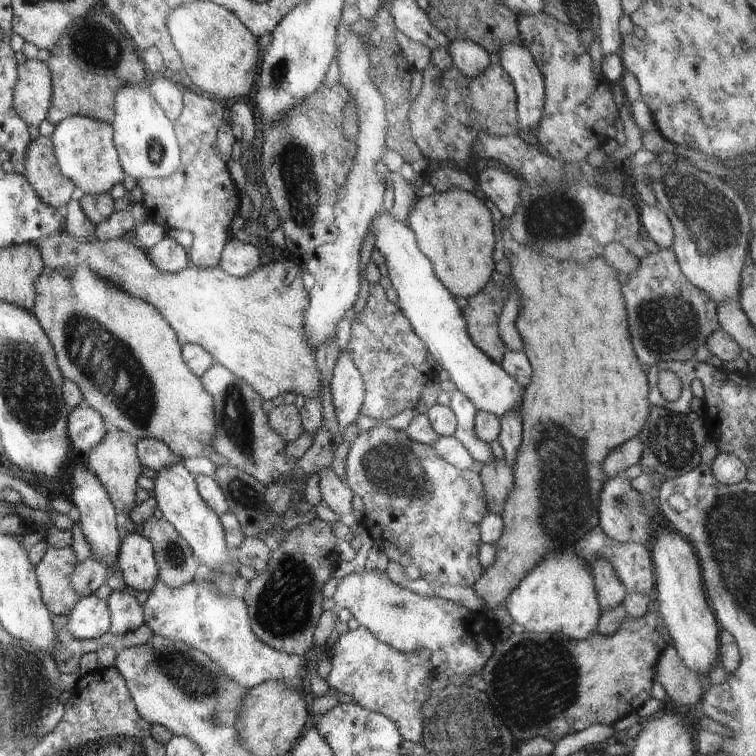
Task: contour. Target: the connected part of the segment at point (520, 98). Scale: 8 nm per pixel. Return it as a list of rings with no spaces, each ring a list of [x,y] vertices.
[[[503,44],[497,52],[500,64],[512,79],[517,96],[516,116],[520,132],[532,132],[542,118],[545,103],[545,86],[532,54],[523,44]]]

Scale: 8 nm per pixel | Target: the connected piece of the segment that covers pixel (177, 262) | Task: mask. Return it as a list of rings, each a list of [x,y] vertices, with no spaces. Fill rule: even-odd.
[[[163,237],[155,246],[149,248],[147,255],[162,272],[176,274],[182,272],[189,264],[188,251],[174,238]]]

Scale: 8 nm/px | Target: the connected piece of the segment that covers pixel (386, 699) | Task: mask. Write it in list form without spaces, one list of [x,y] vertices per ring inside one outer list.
[[[359,625],[356,630],[337,636],[327,681],[335,693],[348,694],[360,706],[390,718],[404,740],[422,745],[423,704],[430,698],[432,691],[429,686],[436,675],[430,656],[428,650],[397,651],[380,642],[368,628]]]

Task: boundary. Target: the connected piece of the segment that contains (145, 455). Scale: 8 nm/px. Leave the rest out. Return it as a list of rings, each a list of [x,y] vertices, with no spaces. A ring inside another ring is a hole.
[[[141,438],[137,440],[135,447],[141,466],[153,471],[170,468],[172,464],[178,464],[183,460],[176,452],[172,452],[172,449],[168,448],[168,444],[164,444],[161,440]]]

